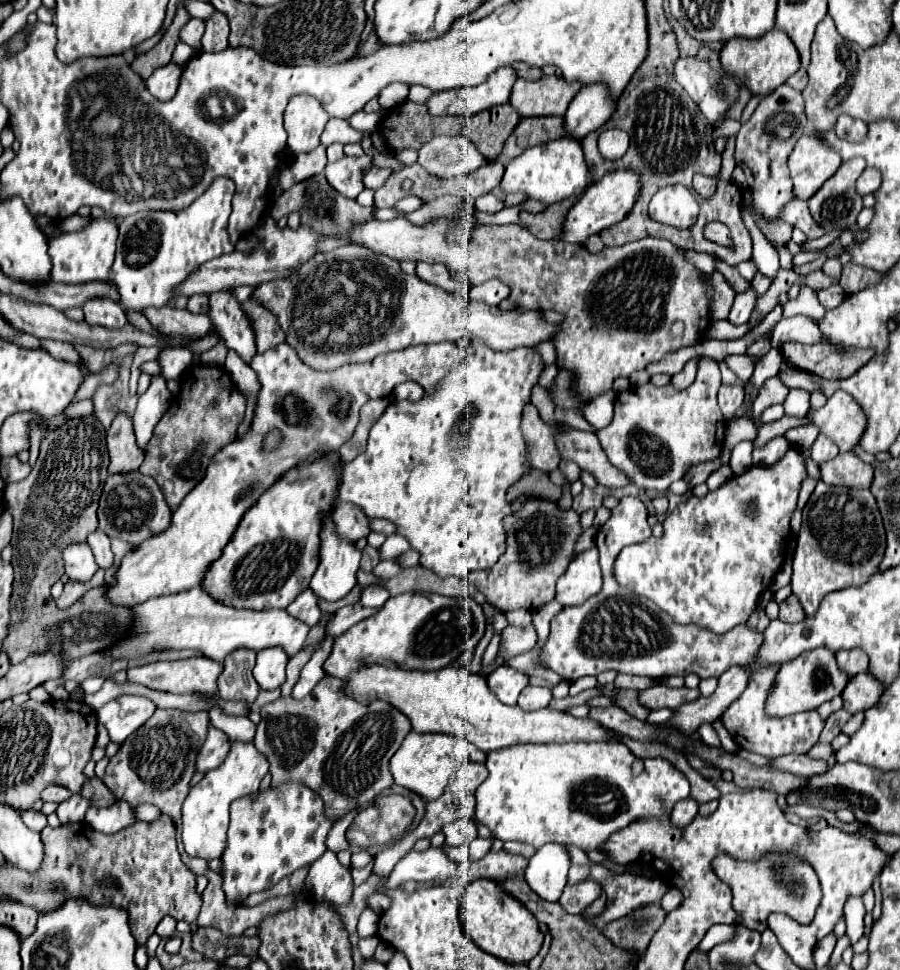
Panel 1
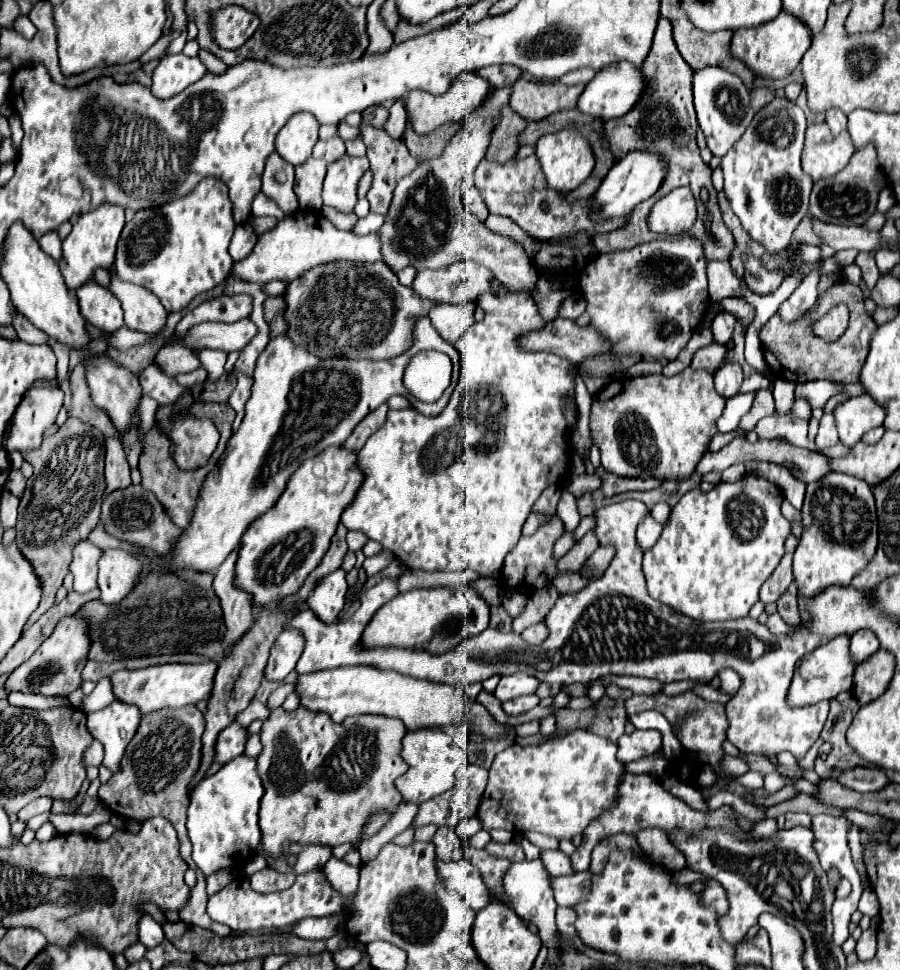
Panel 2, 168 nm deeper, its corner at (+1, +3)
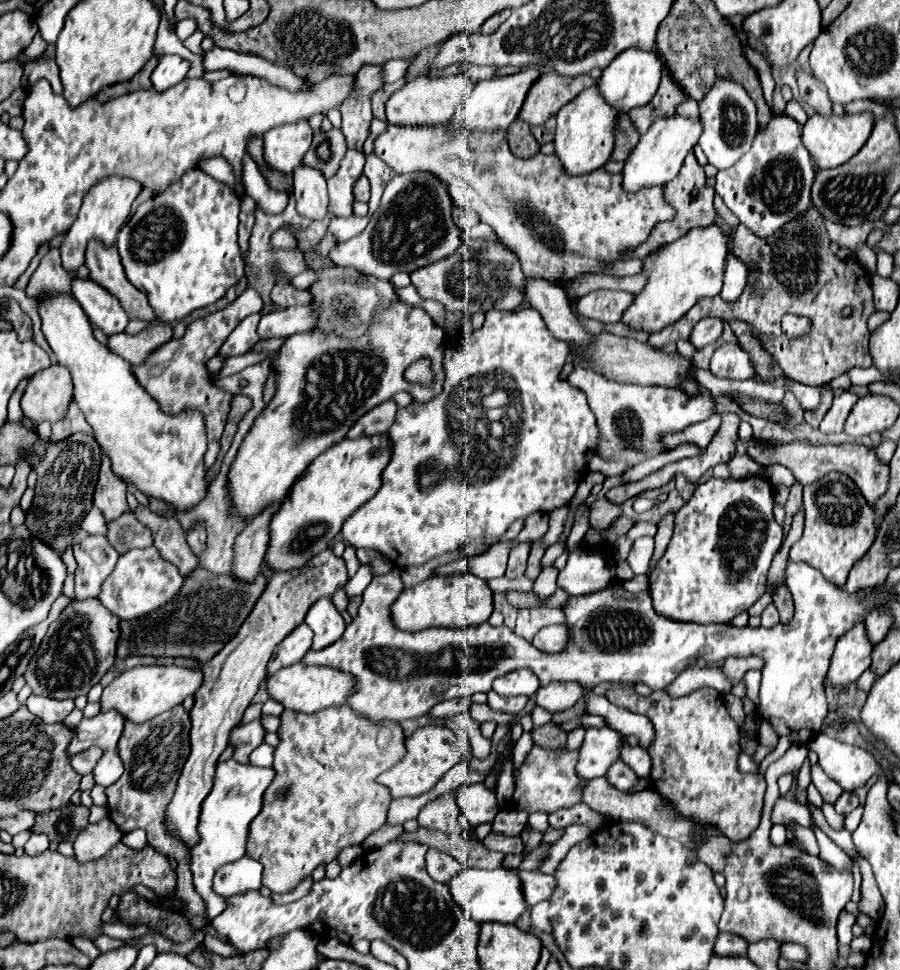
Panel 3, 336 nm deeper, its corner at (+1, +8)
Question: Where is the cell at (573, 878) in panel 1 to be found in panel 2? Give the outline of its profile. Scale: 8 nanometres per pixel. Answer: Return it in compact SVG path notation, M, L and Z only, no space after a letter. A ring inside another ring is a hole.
M548 850L548 852L542 852L540 854L546 870L554 876L562 876L562 874L572 874L574 872L574 866L570 862L570 856L566 856L564 852L560 850Z

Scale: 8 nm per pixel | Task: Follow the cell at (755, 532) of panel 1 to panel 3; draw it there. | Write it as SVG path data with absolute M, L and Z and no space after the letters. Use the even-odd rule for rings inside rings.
M756 475L740 481L710 479L698 485L692 499L676 513L676 525L664 557L658 561L650 579L652 605L658 615L684 623L730 623L742 611L748 611L766 591L772 557L782 545L782 527L772 515L772 485Z

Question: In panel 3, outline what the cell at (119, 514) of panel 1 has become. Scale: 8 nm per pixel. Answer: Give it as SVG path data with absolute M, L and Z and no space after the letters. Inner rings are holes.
M142 505L138 507L134 515L138 517L138 521L142 521L146 527L152 529L154 547L160 551L164 559L168 559L170 563L178 567L182 577L188 577L198 567L198 557L192 555L186 543L186 533L182 531L180 523L174 517L164 519Z

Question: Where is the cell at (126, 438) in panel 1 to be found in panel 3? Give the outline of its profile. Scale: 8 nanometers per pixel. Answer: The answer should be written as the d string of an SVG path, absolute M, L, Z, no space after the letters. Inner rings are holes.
M106 455L102 457L100 475L98 475L98 483L96 483L96 491L94 491L94 499L92 501L94 501L94 507L98 507L102 511L106 521L114 521L122 513L128 511L126 485L124 485L124 481L120 481L112 473L110 461L108 461Z

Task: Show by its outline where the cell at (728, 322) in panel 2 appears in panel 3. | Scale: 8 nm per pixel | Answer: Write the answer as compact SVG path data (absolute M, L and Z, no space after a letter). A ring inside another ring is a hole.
M708 317L708 319L702 319L702 321L692 329L692 335L690 335L688 341L690 341L696 349L702 349L704 345L714 343L720 335L722 335L722 321L716 319L716 317Z

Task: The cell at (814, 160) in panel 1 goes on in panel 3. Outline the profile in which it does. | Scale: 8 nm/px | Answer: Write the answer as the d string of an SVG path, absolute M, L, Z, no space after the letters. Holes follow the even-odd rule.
M862 111L856 115L844 113L840 117L814 113L802 127L802 143L820 169L830 169L830 167L838 167L838 165L850 161L862 149L862 145L868 141L872 127L874 127L874 115L870 111Z

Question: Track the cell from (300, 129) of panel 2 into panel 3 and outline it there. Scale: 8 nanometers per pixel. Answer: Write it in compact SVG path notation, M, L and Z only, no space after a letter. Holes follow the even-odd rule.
M296 121L282 127L274 127L262 135L264 161L270 169L280 173L292 173L302 163L304 153L312 143L312 129L308 121Z

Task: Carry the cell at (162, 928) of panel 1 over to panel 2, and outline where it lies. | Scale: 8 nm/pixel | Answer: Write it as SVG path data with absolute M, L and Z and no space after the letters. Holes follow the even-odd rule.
M144 916L140 920L138 926L138 934L140 934L140 942L144 942L146 948L154 948L164 940L164 930L162 924L156 922L152 916Z

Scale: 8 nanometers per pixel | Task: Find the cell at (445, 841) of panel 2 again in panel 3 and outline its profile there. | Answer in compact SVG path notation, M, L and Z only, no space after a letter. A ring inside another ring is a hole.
M428 849L428 853L426 853L426 871L428 871L428 875L430 875L432 879L436 879L438 883L448 885L448 881L450 881L454 875L458 875L458 871L462 871L462 869L464 869L464 867L462 867L456 859L448 857L446 853L436 851L436 849Z

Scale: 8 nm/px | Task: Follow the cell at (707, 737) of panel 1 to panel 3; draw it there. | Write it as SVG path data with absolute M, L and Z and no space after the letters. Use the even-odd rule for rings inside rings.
M741 752L738 758L738 767L744 773L757 773L759 763L754 761L752 755Z

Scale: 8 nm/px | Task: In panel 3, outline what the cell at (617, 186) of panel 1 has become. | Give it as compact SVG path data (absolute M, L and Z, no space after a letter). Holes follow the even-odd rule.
M672 115L672 117L664 117L664 119L658 119L656 123L652 123L652 127L648 129L646 135L640 137L640 143L636 145L636 149L632 151L632 155L628 157L628 161L624 165L624 173L622 173L624 189L638 191L642 187L670 183L678 175L688 151L692 151L694 145L698 143L700 131L702 131L700 117L692 119L692 117L684 117L684 115Z

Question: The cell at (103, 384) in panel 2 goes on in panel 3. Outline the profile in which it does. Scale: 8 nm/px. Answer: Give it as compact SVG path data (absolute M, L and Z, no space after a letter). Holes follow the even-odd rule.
M58 295L56 299L48 299L48 303L40 303L38 309L42 317L42 333L58 363L68 367L74 381L74 403L80 407L88 425L92 427L94 439L100 443L100 449L110 457L112 473L124 483L134 485L142 495L168 503L176 513L186 513L194 509L208 493L204 467L208 437L204 415L198 409L184 409L184 413L178 415L164 413L160 405L138 385L132 373L132 365L94 339L90 321L72 295Z

